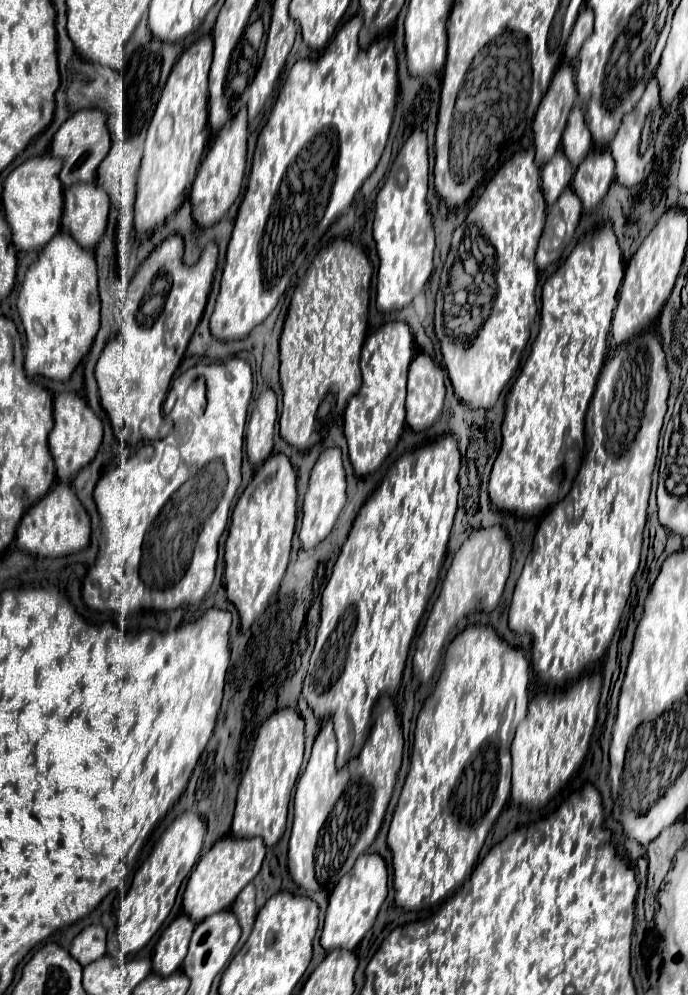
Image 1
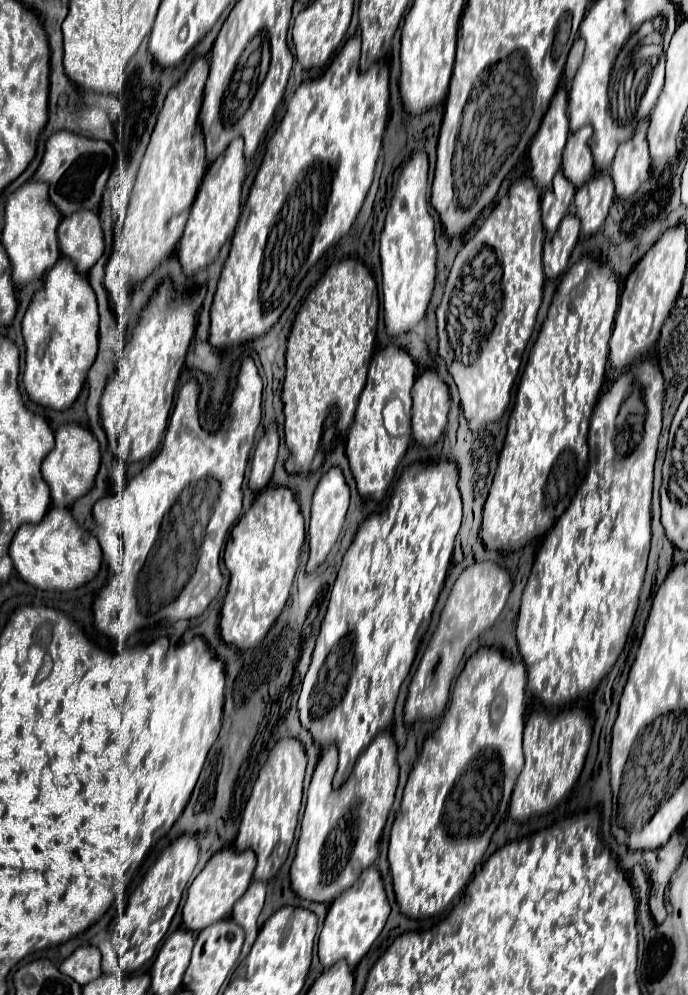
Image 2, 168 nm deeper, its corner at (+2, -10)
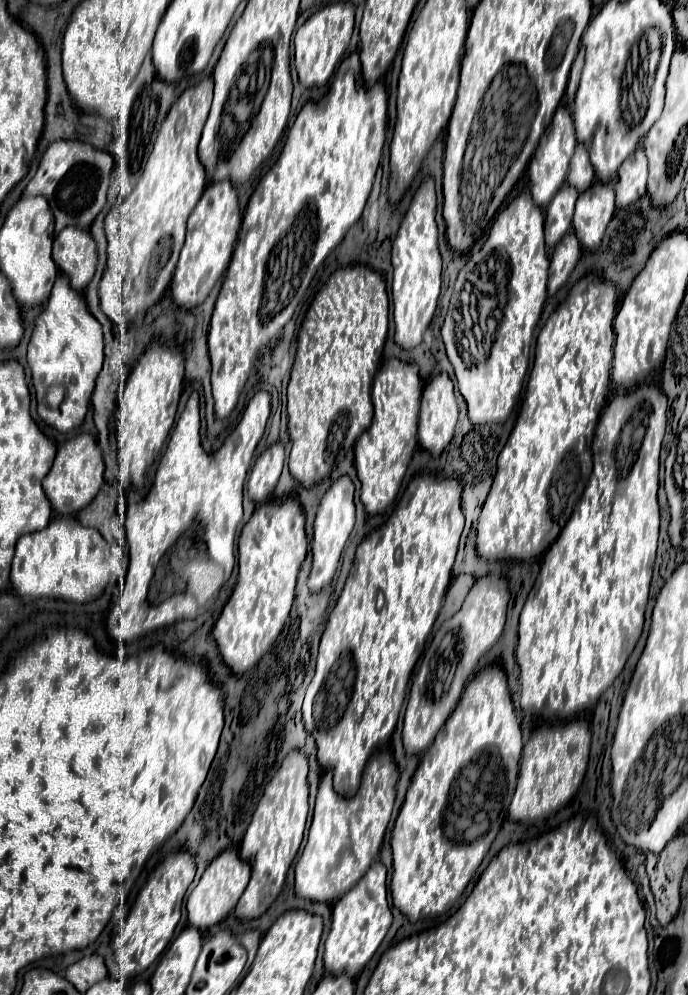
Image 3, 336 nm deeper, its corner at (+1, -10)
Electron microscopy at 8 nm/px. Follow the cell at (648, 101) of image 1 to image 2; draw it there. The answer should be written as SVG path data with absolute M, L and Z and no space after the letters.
M647 119L639 121L631 141L621 143L615 153L615 161L611 165L611 177L615 181L617 197L631 197L637 192L639 185L647 181L651 175L647 127L649 127Z

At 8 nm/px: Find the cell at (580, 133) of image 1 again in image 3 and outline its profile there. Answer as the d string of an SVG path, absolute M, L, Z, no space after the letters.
M578 145L576 153L572 157L570 173L568 173L568 183L574 185L580 193L586 191L594 183L594 169L592 169L586 145Z

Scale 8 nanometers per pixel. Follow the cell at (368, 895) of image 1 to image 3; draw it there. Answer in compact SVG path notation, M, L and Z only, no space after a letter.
M376 861L366 871L366 875L334 905L332 911L332 929L326 937L324 951L324 967L332 975L346 973L356 979L364 965L372 959L382 939L386 937L392 925L392 911L388 905L388 889L386 889L386 867Z

